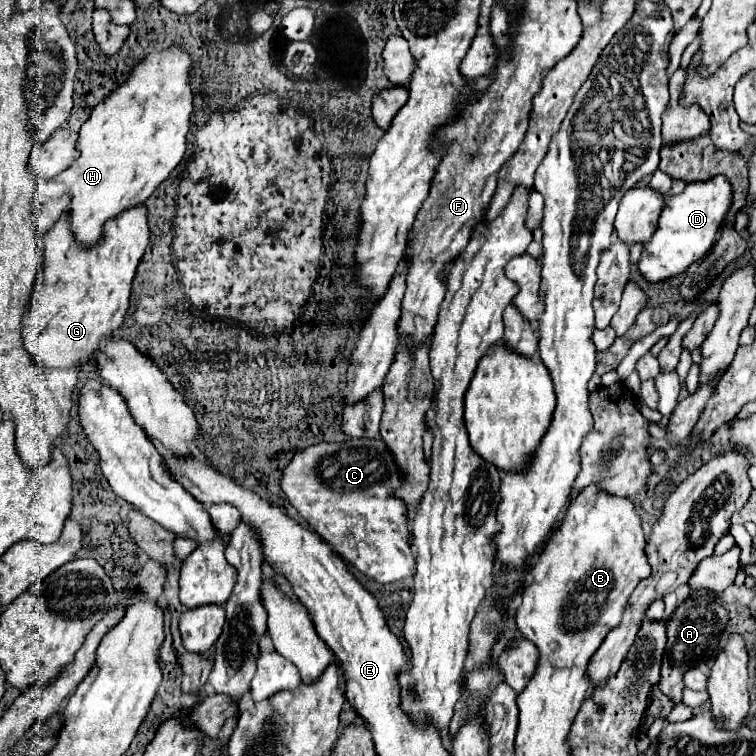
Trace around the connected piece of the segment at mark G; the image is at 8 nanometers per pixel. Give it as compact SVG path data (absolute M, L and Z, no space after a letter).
M135 204L121 212L115 218L109 218L103 226L103 234L93 244L79 244L71 232L71 216L69 210L59 218L43 236L45 246L45 260L43 270L39 272L39 282L35 284L35 292L31 298L29 314L23 322L23 340L27 352L33 360L41 366L55 366L55 368L69 368L75 362L83 364L91 358L91 354L99 348L99 340L103 336L111 336L123 322L123 316L129 308L131 296L131 282L135 278L135 270L139 260L149 246L149 226L147 226L149 210L145 204Z

